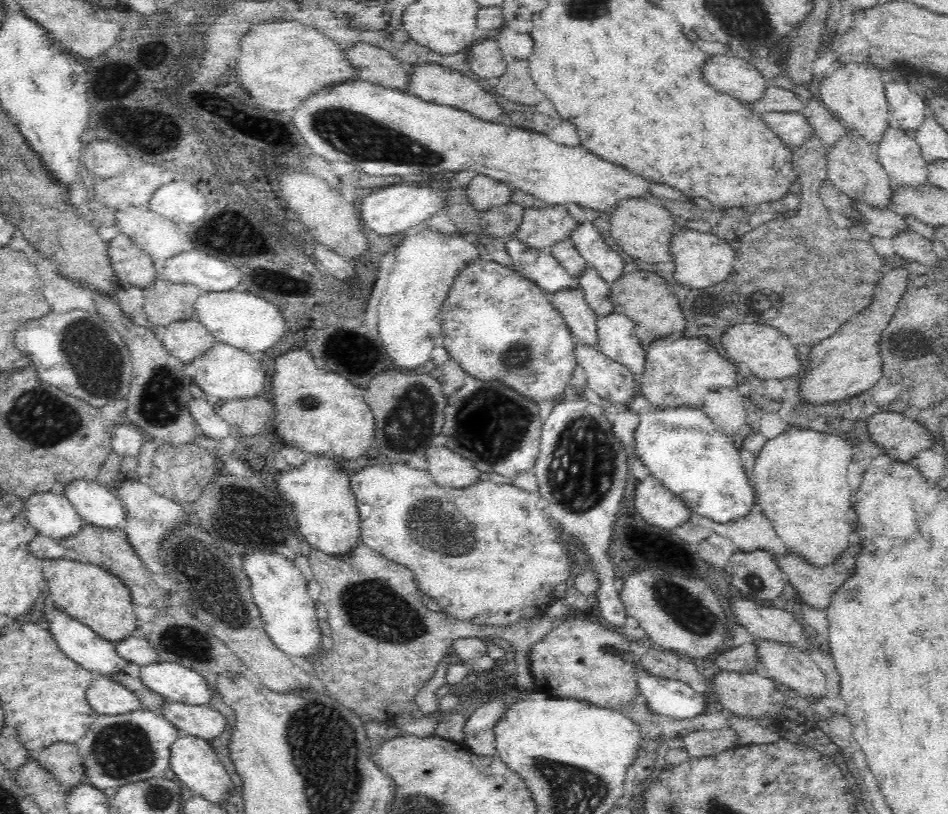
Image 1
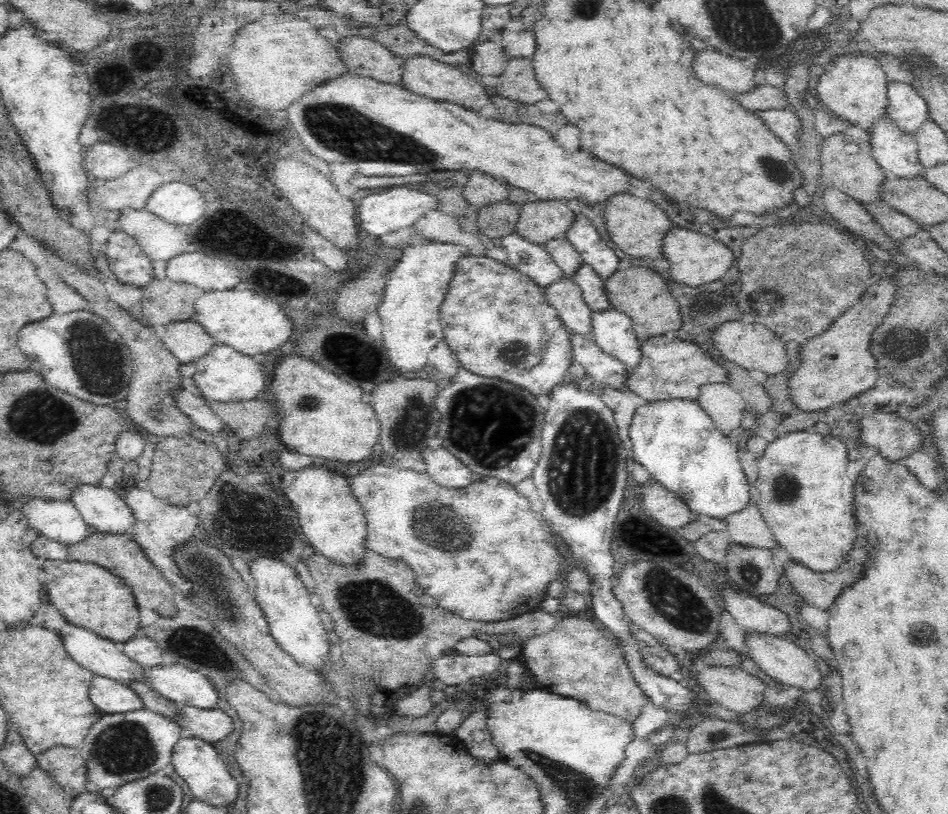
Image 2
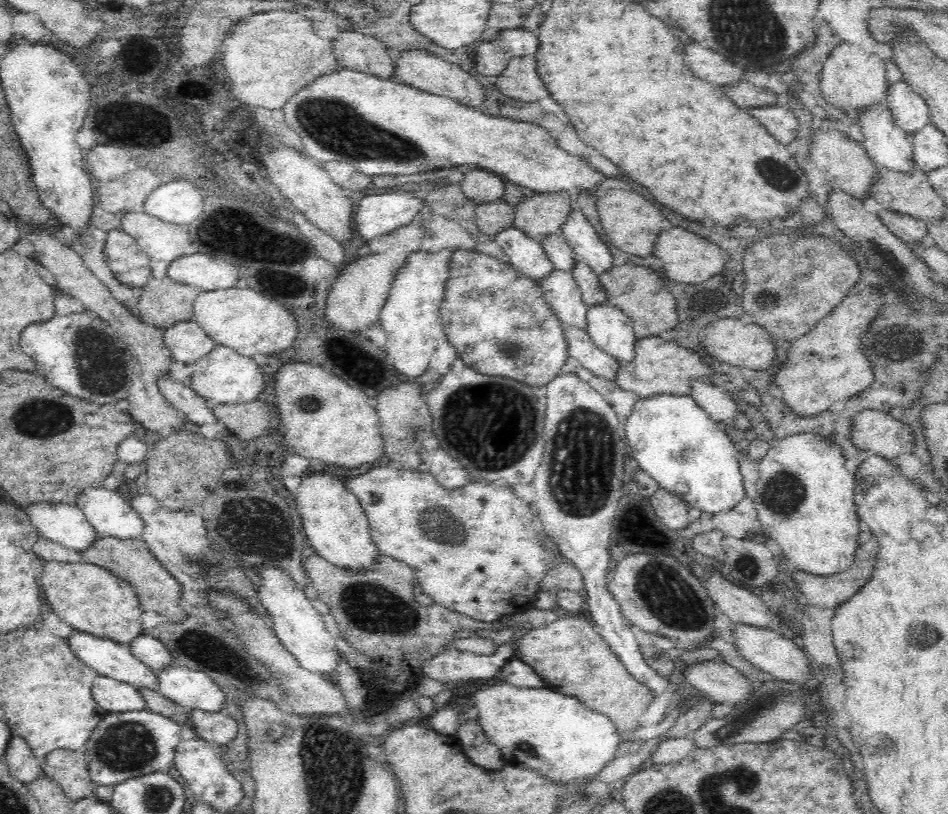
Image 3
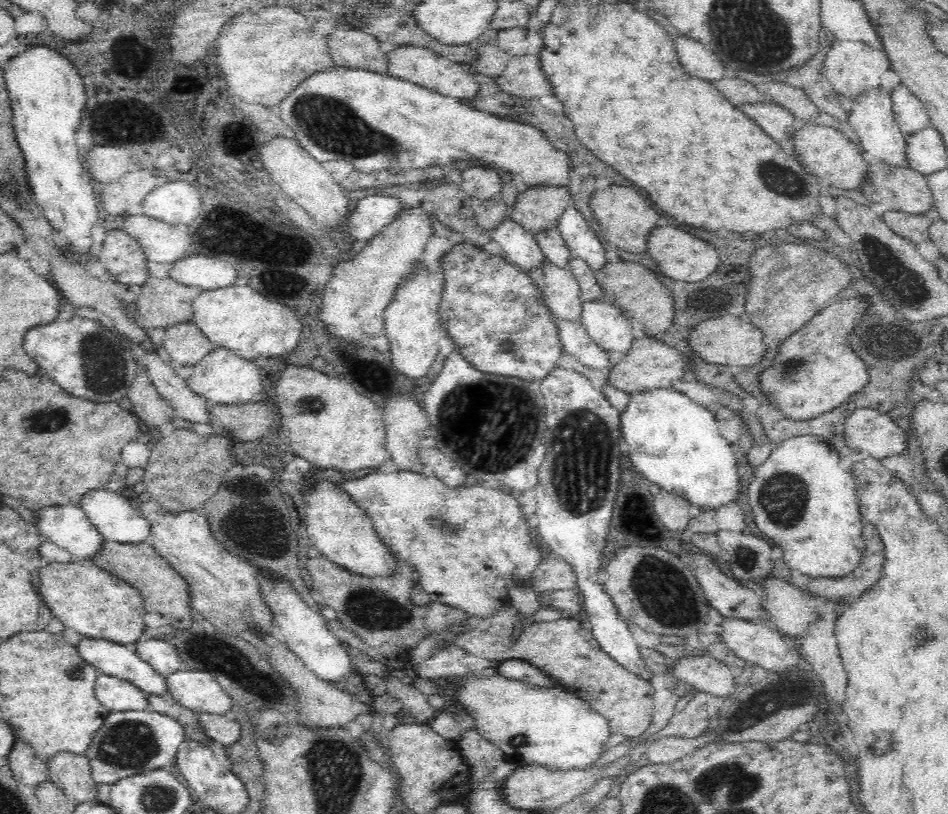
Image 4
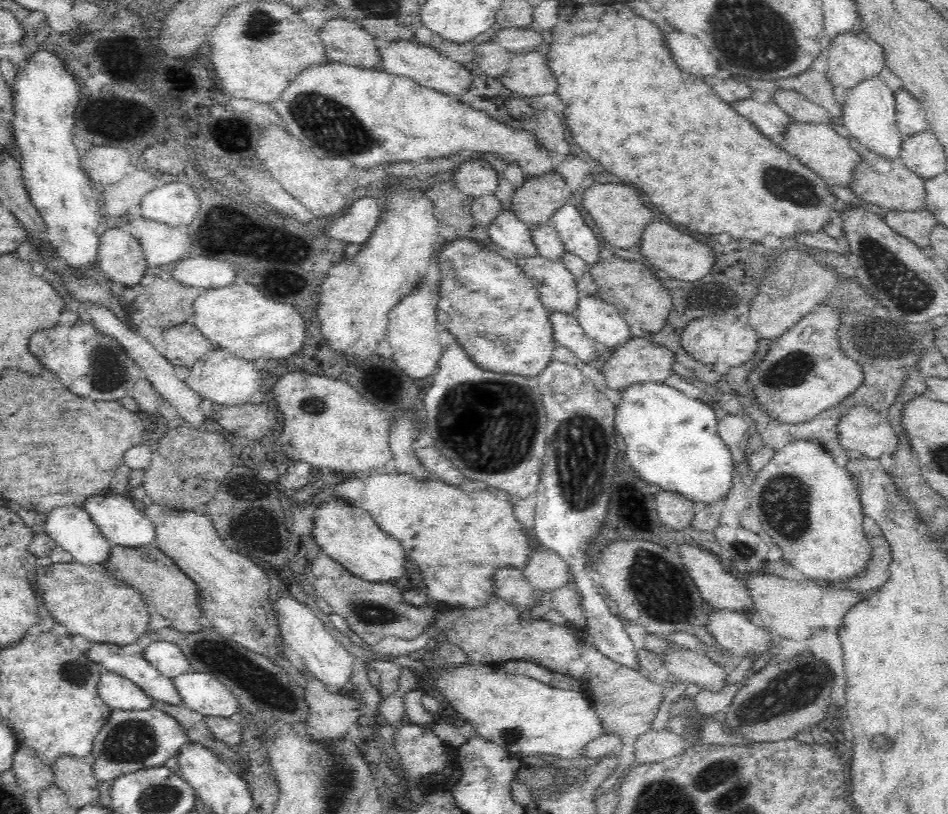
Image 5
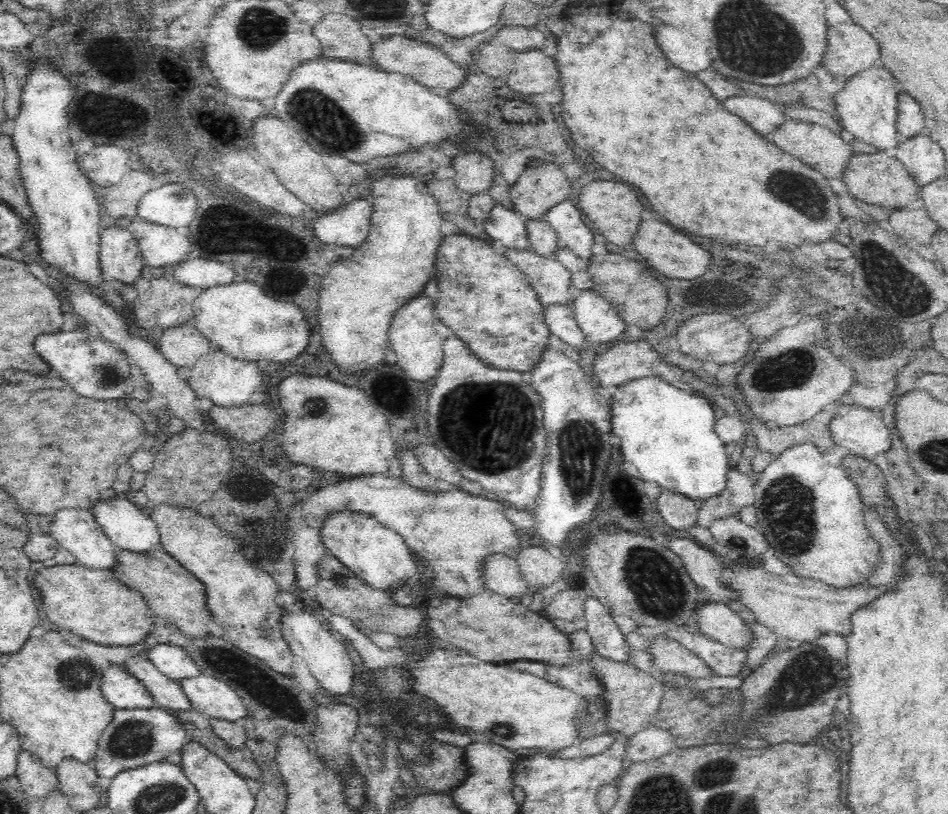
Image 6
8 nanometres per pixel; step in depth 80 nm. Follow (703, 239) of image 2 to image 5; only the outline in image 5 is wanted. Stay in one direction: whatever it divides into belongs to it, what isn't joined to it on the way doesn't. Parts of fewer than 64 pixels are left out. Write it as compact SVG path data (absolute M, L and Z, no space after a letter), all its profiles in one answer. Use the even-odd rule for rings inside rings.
M649 222L641 232L638 245L642 254L648 258L648 264L652 264L658 270L666 270L676 280L686 280L686 282L700 280L710 272L710 268L714 264L714 252L708 248L708 244L704 244L688 234L682 234L664 222Z

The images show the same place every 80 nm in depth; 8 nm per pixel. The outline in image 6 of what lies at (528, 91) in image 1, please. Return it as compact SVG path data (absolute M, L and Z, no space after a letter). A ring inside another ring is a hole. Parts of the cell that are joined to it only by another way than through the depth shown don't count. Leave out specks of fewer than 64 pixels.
M538 50L512 53L514 69L507 77L507 86L523 95L538 95L557 90L561 73L556 60Z

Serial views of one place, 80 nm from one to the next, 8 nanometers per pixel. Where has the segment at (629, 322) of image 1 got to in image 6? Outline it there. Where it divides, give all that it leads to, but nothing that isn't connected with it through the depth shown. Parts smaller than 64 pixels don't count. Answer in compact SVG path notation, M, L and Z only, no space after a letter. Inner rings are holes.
M596 288L581 290L570 303L575 321L584 333L585 344L608 343L626 333L626 322L618 316L615 308L611 307L611 304Z

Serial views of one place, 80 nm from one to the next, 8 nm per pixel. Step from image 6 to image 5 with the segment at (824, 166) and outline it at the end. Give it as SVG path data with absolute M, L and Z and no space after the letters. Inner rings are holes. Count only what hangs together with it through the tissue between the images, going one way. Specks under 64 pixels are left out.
M791 121L784 134L772 136L769 140L782 147L801 164L811 168L830 183L836 182L848 187L852 180L852 169L861 155L849 144L849 140L837 134L832 127L822 123L797 123Z

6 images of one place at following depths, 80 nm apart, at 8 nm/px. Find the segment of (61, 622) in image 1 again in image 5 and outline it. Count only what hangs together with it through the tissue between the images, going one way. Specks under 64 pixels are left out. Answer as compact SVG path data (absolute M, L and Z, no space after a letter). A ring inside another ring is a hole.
M107 642L93 643L92 647L86 651L86 655L90 659L94 659L100 664L104 670L110 672L119 672L124 677L135 682L150 697L164 704L172 706L184 706L184 697L179 694L179 690L175 686L172 679L164 676L152 663L148 662L143 656L144 649L137 645L136 642L126 644L126 646L118 646L117 644L108 644Z

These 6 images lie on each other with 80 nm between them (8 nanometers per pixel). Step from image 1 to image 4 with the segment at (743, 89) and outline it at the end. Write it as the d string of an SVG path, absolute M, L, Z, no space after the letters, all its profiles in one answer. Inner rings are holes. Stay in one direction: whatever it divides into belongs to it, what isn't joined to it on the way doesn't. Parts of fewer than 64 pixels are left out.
M676 36L674 38L674 48L678 54L678 60L682 64L682 68L696 76L696 78L704 78L704 80L722 80L730 74L726 70L722 61L716 54L708 52L698 40L688 38L688 36Z

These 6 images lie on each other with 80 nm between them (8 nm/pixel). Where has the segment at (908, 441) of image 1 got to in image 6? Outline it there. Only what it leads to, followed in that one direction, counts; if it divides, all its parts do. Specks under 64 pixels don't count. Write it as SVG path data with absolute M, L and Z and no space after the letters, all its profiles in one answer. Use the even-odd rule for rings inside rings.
M851 404L845 411L838 413L829 422L828 430L835 445L844 446L850 454L868 460L891 447L891 432L884 424L882 412L876 416L872 410L859 404Z

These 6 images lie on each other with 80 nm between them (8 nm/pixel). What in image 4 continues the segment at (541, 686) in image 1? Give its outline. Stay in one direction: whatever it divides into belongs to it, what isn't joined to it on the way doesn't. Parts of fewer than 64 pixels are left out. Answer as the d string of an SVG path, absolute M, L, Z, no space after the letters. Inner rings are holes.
M511 604L486 618L468 615L462 622L464 630L452 642L478 658L500 663L520 659L538 667L552 684L560 685L560 689L572 690L591 703L593 709L607 719L610 735L621 734L626 736L626 740L634 740L648 730L655 716L656 690L649 680L631 673L624 665L610 658L593 639L586 621L568 617L558 621L534 621L514 636L518 615L519 612Z

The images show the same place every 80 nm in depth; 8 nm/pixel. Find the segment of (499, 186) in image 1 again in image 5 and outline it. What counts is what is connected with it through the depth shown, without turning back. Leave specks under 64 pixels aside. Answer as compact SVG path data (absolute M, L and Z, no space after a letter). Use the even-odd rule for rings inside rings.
M470 159L453 172L455 185L471 197L494 194L499 183L497 170L487 160Z

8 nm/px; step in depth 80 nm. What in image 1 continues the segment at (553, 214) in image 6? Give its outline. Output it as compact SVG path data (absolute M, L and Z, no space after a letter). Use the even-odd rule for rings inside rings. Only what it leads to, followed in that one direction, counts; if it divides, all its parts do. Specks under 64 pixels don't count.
M580 221L577 227L571 232L569 236L577 248L577 251L584 257L588 266L595 268L598 274L610 284L613 280L616 280L617 276L620 276L623 272L625 262L623 258L611 249L611 246L605 241L605 238L600 234L600 231L590 221Z

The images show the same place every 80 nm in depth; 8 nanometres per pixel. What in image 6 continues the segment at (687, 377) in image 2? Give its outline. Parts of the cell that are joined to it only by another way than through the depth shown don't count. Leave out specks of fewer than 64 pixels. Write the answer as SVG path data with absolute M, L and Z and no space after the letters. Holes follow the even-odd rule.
M623 338L612 348L607 347L605 351L600 350L591 365L592 374L604 388L619 387L628 380L643 376L657 376L651 368L653 364L662 361L661 356L651 348L651 344L642 338Z

